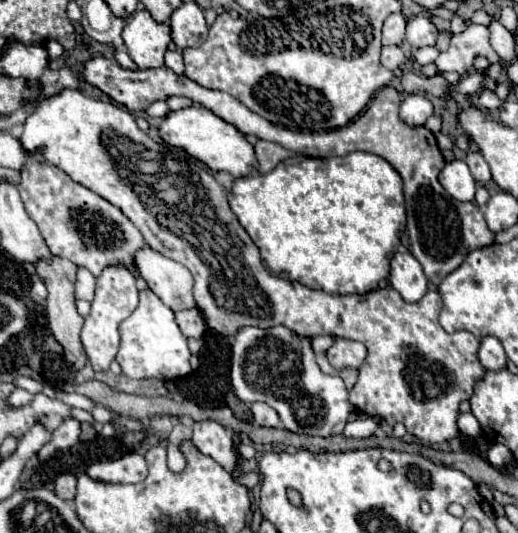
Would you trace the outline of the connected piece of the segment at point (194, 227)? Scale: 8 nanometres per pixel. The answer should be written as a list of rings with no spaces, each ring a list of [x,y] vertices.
[[[60,91],[52,97],[38,99],[32,113],[24,121],[20,143],[28,153],[40,157],[48,165],[60,167],[76,183],[120,207],[122,213],[140,229],[146,243],[154,251],[186,265],[194,277],[196,307],[202,311],[210,329],[218,331],[220,335],[234,335],[244,325],[256,325],[264,329],[272,325],[286,325],[304,337],[332,335],[360,341],[366,345],[368,355],[358,369],[358,381],[350,391],[350,403],[356,409],[368,417],[380,417],[388,425],[402,423],[406,431],[424,445],[446,443],[460,435],[456,425],[460,415],[458,405],[474,395],[474,387],[480,379],[484,379],[486,369],[478,359],[480,341],[472,333],[460,331],[450,335],[438,323],[442,309],[442,295],[438,291],[430,289],[416,303],[406,303],[390,285],[378,287],[364,295],[342,297],[314,291],[300,283],[272,275],[262,265],[258,247],[228,207],[226,189],[208,171],[198,167],[194,159],[188,159],[184,151],[174,151],[142,133],[126,109],[96,101],[82,95],[80,91]]]

